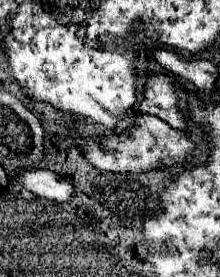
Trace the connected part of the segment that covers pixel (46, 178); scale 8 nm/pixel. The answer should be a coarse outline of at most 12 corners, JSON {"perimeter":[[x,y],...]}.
{"perimeter":[[25,170],[19,180],[29,192],[67,202],[73,184],[51,170]]}

